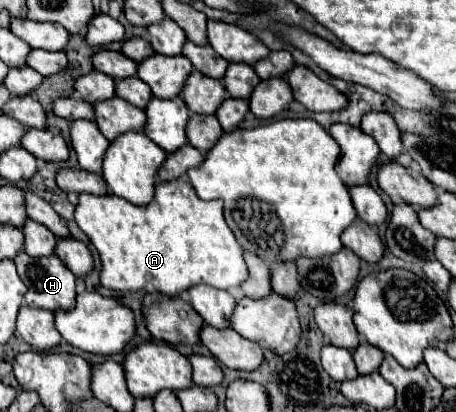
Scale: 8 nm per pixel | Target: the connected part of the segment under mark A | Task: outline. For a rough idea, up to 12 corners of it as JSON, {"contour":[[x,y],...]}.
{"contour":[[186,175],[134,207],[78,195],[112,291],[236,289],[222,201]]}

